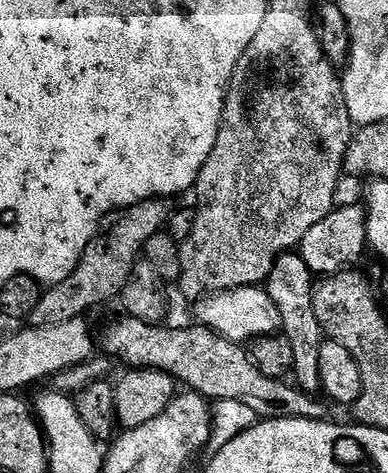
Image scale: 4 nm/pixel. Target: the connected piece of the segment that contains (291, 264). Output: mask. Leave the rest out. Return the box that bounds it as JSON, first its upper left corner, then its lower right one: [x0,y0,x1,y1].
[263,251,327,394]

